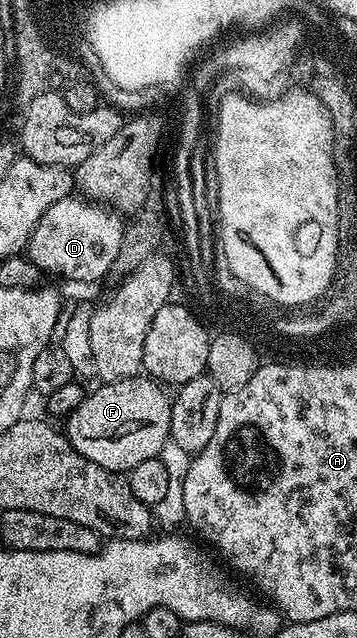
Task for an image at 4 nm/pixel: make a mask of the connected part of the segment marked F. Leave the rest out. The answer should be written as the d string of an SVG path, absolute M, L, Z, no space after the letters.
M144 374L134 375L129 378L129 380L115 380L112 384L101 383L99 387L100 388L94 389L93 392L91 389L91 391L85 395L83 402L80 403L69 416L66 417L66 424L68 424L66 435L73 450L75 450L78 454L82 454L90 462L94 462L98 466L102 466L108 472L118 472L121 474L131 472L134 466L138 466L138 462L146 462L147 460L157 459L162 449L164 449L164 445L169 443L170 433L172 430L172 402L167 395L164 397L165 389L161 387L157 381Z

